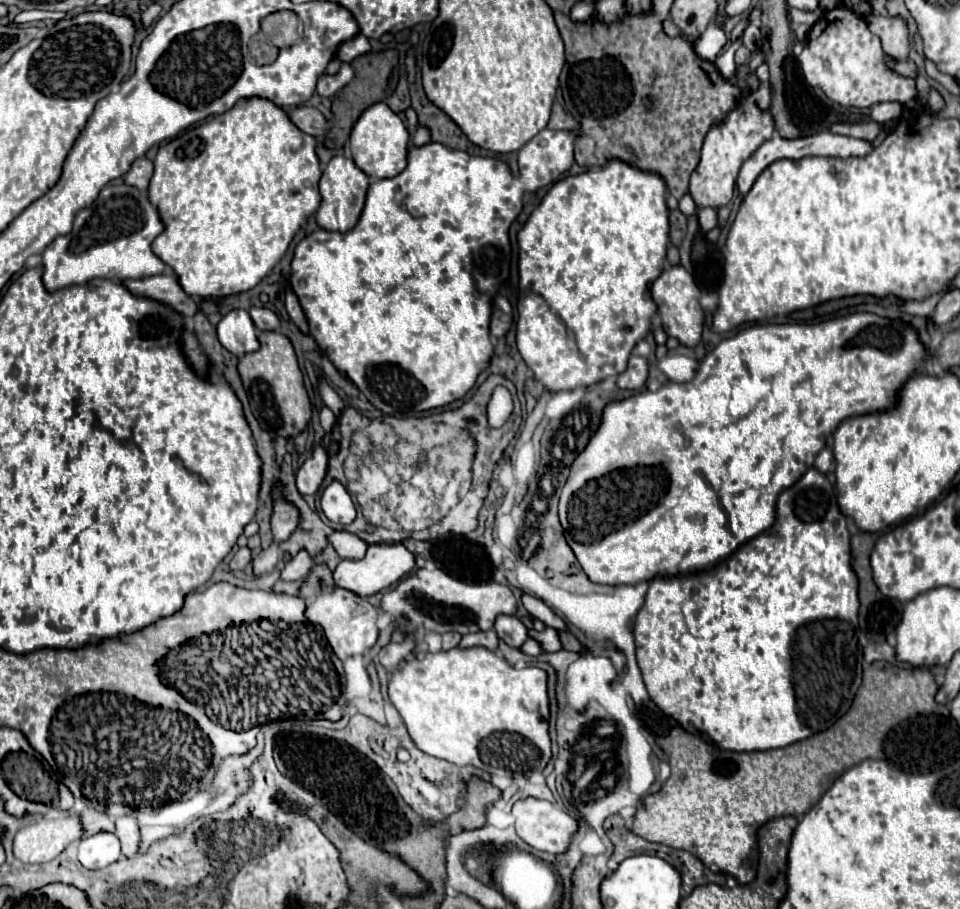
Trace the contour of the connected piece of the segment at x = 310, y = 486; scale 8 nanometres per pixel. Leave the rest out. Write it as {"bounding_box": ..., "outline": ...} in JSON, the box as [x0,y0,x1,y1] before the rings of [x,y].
{"bounding_box":[296,443,328,495],"outline":[[[316,443],[312,449],[312,455],[302,463],[302,467],[296,473],[296,485],[302,495],[314,495],[326,475],[328,467],[328,453],[324,443]]]}

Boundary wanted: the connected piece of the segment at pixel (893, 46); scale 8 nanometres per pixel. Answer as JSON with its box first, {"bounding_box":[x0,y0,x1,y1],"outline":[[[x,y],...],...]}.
{"bounding_box":[868,15,910,59],"outline":[[[874,15],[868,17],[868,27],[872,33],[876,33],[882,41],[882,49],[892,55],[894,59],[906,59],[910,49],[910,35],[908,35],[908,23],[902,17],[882,17]]]}

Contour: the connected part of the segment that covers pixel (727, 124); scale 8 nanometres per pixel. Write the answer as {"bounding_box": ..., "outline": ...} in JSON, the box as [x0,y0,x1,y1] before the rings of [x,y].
{"bounding_box":[690,63,774,209],"outline":[[[764,63],[762,67],[758,67],[756,75],[762,81],[760,89],[742,95],[737,107],[724,121],[724,125],[714,125],[704,139],[702,159],[690,177],[690,195],[694,197],[696,205],[700,205],[700,207],[716,207],[718,209],[718,207],[726,205],[734,195],[734,185],[736,185],[736,175],[740,171],[740,165],[766,139],[770,139],[774,135],[774,121],[770,115],[771,91],[768,64]]]}

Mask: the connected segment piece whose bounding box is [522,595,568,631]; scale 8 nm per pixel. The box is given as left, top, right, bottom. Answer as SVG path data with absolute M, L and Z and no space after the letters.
M522 595L522 603L524 603L524 607L528 609L528 613L530 613L532 617L540 619L540 621L546 623L548 627L552 627L552 629L556 629L556 631L568 631L566 621L564 621L560 615L556 615L544 601L540 601L540 599L532 597L532 595Z

